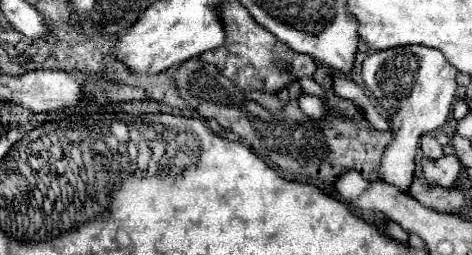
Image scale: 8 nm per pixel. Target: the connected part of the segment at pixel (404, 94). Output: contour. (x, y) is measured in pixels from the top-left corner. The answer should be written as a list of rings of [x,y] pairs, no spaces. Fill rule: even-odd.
[[[404,45],[386,51],[376,51],[362,63],[362,79],[372,99],[388,111],[392,123],[394,139],[386,147],[380,163],[380,179],[394,185],[402,193],[408,193],[414,171],[416,171],[416,151],[420,137],[440,129],[456,101],[456,67],[452,67],[444,55],[436,49],[424,45]]]

